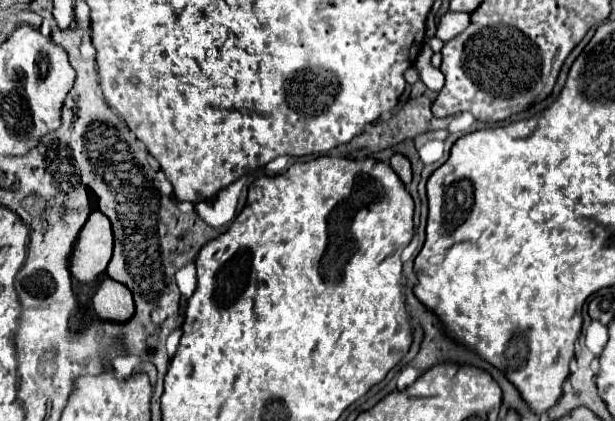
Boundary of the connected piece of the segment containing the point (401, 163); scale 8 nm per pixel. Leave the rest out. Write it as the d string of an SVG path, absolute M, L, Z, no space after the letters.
M393 154L391 156L391 168L397 172L397 176L401 178L401 182L405 184L405 186L409 186L409 182L411 182L411 162L409 162L409 158L405 156L405 154Z

